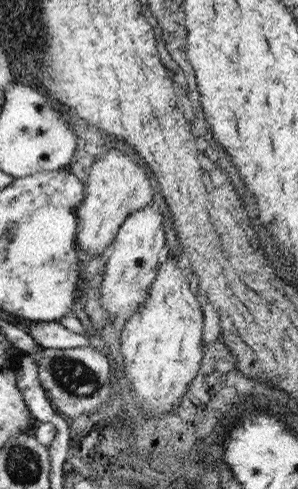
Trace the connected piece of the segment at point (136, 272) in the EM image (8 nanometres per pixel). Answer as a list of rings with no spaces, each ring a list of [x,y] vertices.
[[[155,204],[141,208],[125,220],[123,226],[117,232],[113,240],[114,248],[108,261],[101,266],[104,280],[100,287],[100,302],[102,308],[108,312],[111,318],[124,316],[124,320],[133,318],[137,314],[137,308],[149,298],[149,290],[156,278],[158,268],[158,254],[167,244],[164,226],[162,226],[164,214]]]

